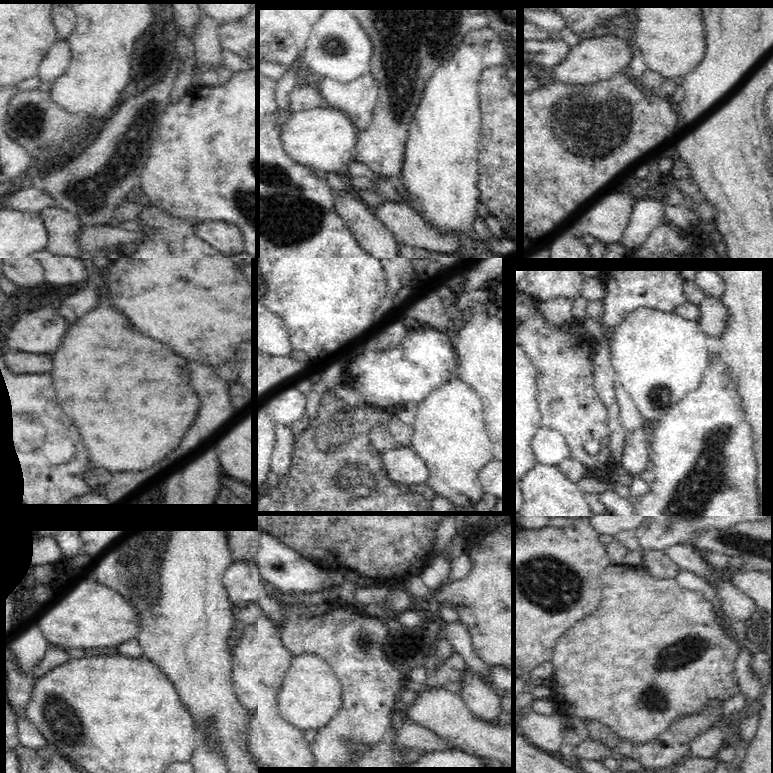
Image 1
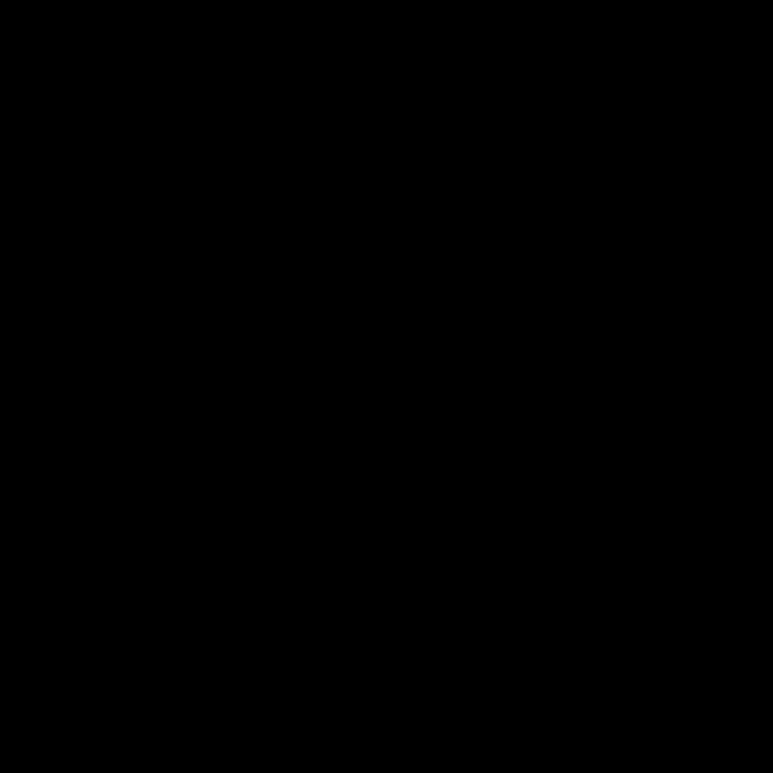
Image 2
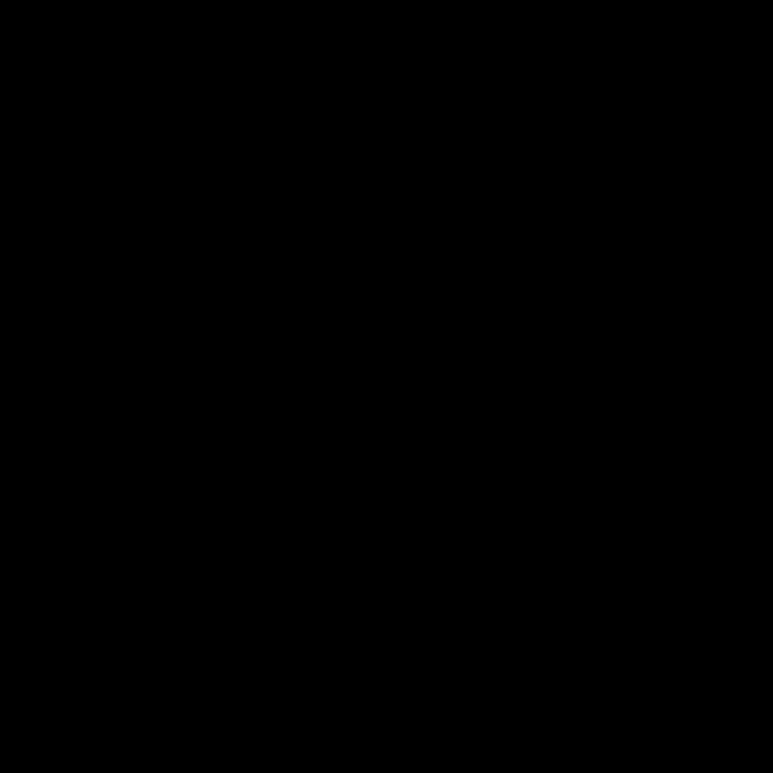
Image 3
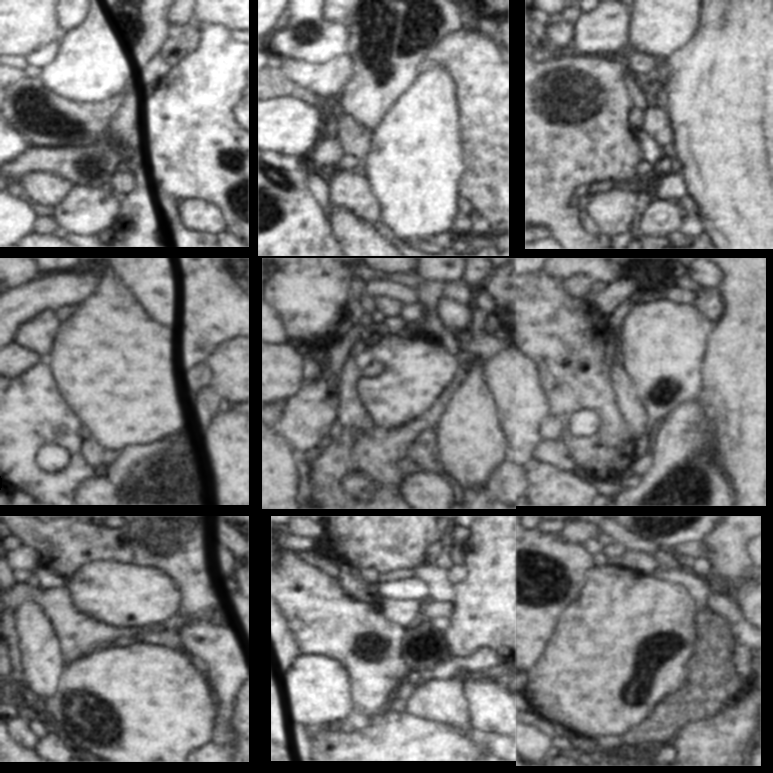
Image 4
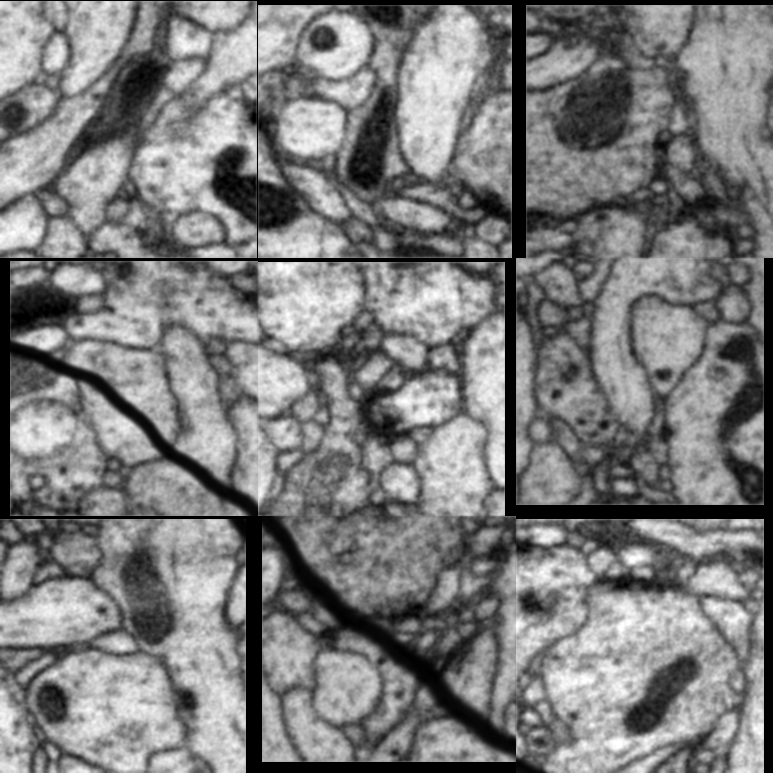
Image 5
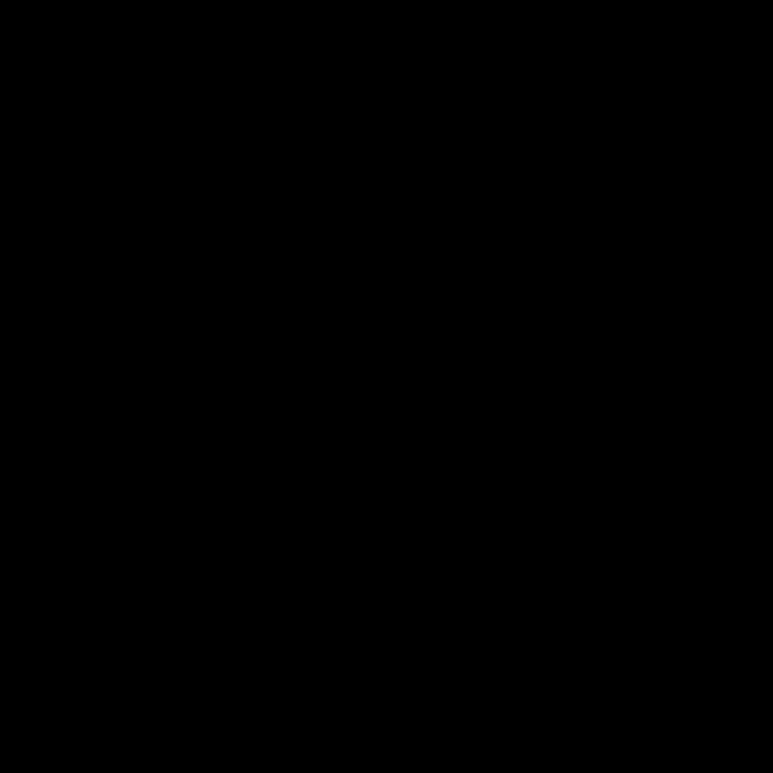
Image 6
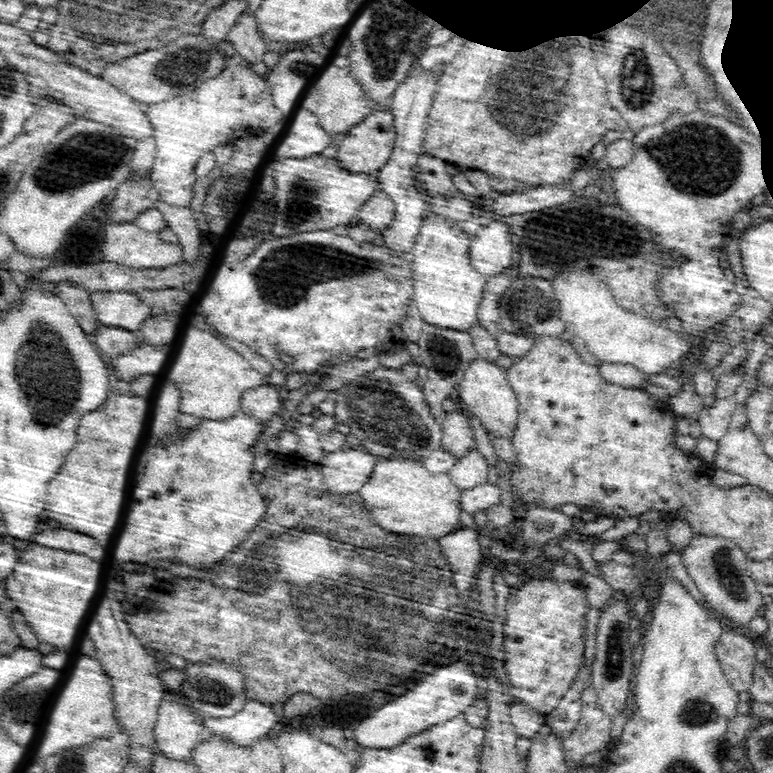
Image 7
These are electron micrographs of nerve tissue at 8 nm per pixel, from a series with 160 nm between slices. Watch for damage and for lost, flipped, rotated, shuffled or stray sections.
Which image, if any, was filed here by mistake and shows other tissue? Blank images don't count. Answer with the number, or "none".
none

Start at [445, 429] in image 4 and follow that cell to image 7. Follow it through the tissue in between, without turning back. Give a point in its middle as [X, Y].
[403, 497]

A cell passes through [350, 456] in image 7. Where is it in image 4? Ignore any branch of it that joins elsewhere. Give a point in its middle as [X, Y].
[431, 497]

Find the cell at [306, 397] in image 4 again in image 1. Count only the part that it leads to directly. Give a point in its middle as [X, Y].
[287, 406]

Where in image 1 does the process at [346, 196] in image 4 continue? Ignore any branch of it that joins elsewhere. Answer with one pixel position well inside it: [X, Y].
[410, 228]

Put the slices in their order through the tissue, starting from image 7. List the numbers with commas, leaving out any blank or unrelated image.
7, 5, 1, 4

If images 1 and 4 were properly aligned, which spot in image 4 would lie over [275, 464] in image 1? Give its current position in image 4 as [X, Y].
[282, 483]

